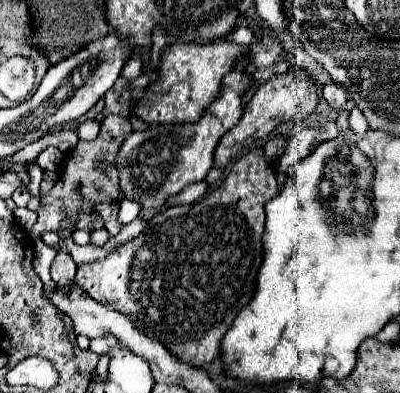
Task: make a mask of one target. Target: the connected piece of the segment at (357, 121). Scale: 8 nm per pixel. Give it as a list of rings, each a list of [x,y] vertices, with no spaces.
[[[353,107],[351,113],[349,113],[349,127],[351,127],[351,131],[355,131],[357,135],[361,135],[361,133],[365,133],[365,131],[369,129],[363,113],[361,113],[357,107]]]

